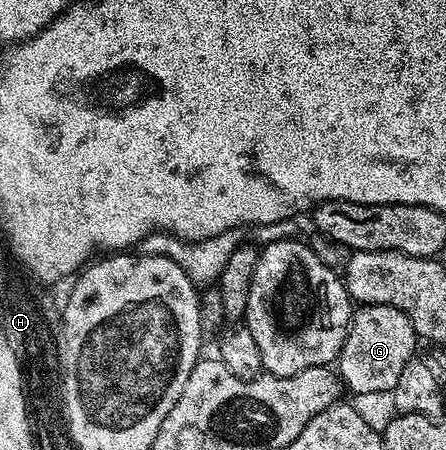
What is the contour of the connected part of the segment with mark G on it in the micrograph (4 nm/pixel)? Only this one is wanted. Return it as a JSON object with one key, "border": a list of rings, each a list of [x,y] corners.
{"border":[[[368,304],[359,307],[350,317],[350,329],[338,355],[336,371],[353,395],[393,392],[404,366],[416,354],[417,344],[420,344],[419,337],[415,336],[412,322],[408,322],[404,313],[392,306]]]}

